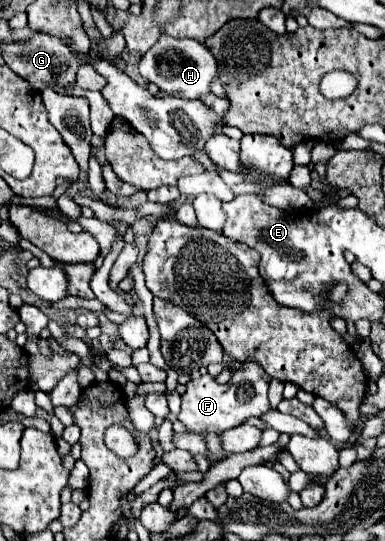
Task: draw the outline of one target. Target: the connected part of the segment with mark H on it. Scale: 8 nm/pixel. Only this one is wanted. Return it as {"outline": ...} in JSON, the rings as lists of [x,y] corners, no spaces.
{"outline":[[[163,34],[157,44],[141,58],[139,72],[145,80],[159,86],[161,92],[177,98],[201,98],[211,92],[211,82],[217,78],[217,62],[205,44],[195,40],[179,40]]]}

